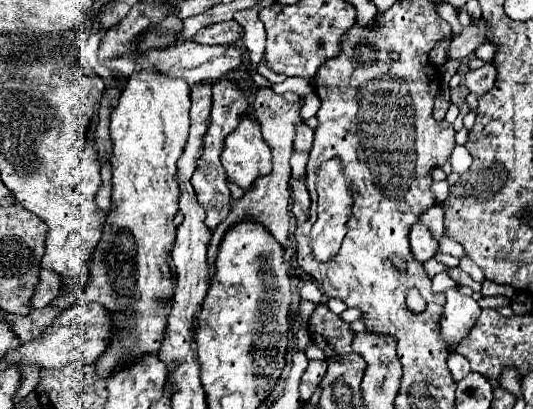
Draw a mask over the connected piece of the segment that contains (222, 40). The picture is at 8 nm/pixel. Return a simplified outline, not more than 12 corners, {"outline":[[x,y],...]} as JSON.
{"outline":[[236,20],[198,30],[192,42],[232,46],[244,36]]}

